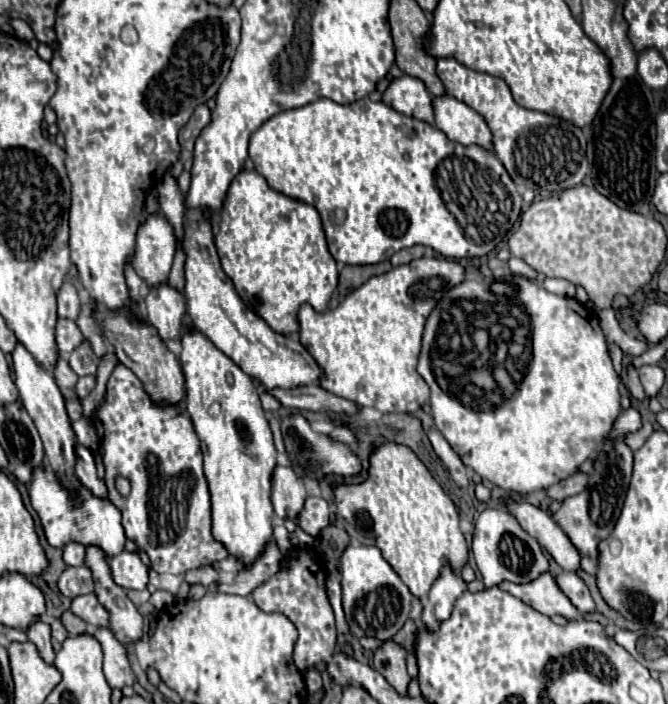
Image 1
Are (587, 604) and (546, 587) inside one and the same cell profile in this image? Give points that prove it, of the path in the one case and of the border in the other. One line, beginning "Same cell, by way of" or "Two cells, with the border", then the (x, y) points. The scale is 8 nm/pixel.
Two cells, with the border (555, 578), (556, 584), (558, 584), (560, 590), (566, 594), (570, 602), (577, 608), (579, 614)

